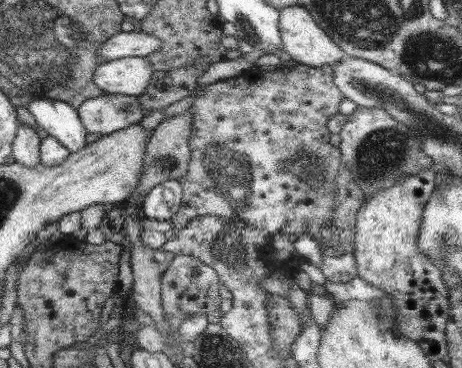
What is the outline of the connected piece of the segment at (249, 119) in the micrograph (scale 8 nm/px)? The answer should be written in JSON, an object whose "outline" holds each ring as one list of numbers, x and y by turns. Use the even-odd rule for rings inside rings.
{"outline":[[281,65,274,71,255,70,250,74,242,74,241,76,230,77,224,81,216,81,206,85,203,91,194,90,194,101,190,108,186,110,193,116,193,125,189,140,189,164,184,176,177,179,181,187,181,204,180,209,172,216,170,220,171,230,166,232,167,240,175,237,175,233,182,230,192,219,202,216,220,216,220,218,232,218,236,216,238,220,242,220,249,227,258,229,261,232,273,235,278,232,281,234,308,234,311,238,323,231,326,224,330,225,332,218,332,200,334,200,334,192,336,192,336,170,342,168,340,163,339,148,334,148,328,144,328,130,326,130,326,122,332,114,338,112,338,104,345,96,340,92,334,83,333,68,331,65,324,65,320,68,312,68,311,66,297,66,291,70]]}

